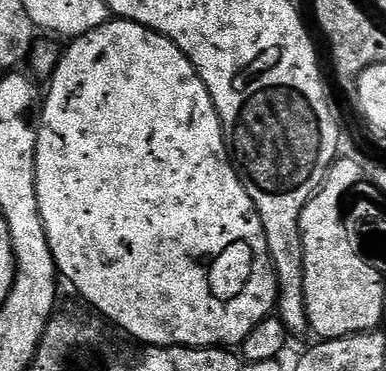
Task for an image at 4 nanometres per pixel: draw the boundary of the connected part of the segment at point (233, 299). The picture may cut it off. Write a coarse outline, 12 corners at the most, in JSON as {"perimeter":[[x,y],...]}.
{"perimeter":[[111,20],[36,126],[59,275],[147,346],[278,300],[193,64]]}

